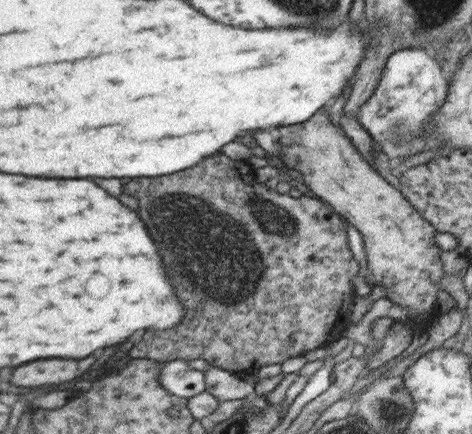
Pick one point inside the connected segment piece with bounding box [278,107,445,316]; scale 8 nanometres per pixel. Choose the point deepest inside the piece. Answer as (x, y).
(400, 248)

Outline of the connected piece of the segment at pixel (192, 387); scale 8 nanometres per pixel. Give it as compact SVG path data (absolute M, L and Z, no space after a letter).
M183 359L172 360L161 366L160 386L164 387L173 396L180 396L188 400L191 396L206 390L205 373L188 366Z

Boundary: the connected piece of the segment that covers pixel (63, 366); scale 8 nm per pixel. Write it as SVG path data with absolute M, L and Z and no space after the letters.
M94 356L84 360L36 360L18 366L12 372L10 382L16 386L46 386L64 384L82 376L94 362Z

